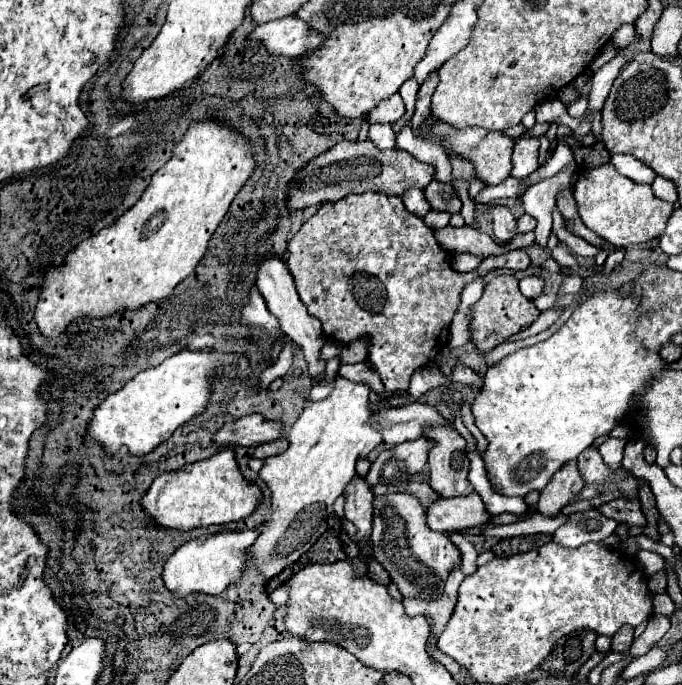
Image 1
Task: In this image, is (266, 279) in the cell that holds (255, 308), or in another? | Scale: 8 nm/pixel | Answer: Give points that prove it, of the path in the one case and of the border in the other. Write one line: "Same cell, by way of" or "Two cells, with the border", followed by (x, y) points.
Two cells, with the border (256, 289), (265, 299), (268, 309), (279, 320), (280, 327)

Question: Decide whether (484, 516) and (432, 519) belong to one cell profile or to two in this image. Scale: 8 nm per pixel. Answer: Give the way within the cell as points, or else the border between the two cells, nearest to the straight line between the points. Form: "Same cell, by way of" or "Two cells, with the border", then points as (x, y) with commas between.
Same cell, by way of (435, 524)

